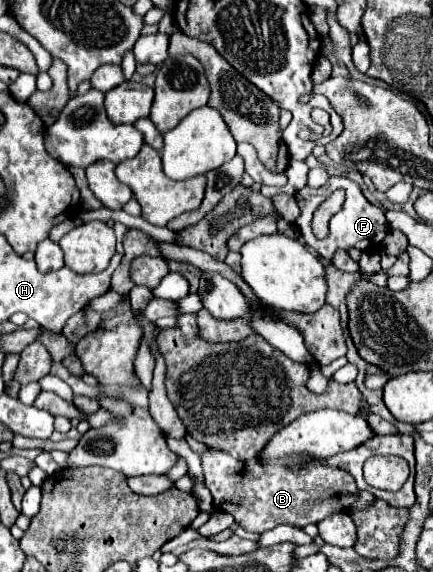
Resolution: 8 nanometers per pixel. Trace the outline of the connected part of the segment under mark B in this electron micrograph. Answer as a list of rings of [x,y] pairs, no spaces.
[[[205,449],[199,457],[205,485],[213,495],[215,509],[231,513],[235,523],[251,533],[263,533],[281,523],[305,527],[335,513],[361,511],[375,501],[369,491],[357,489],[347,471],[341,471],[339,467],[327,467],[313,455],[263,459],[261,453],[257,453],[253,461],[237,461],[227,451]]]

